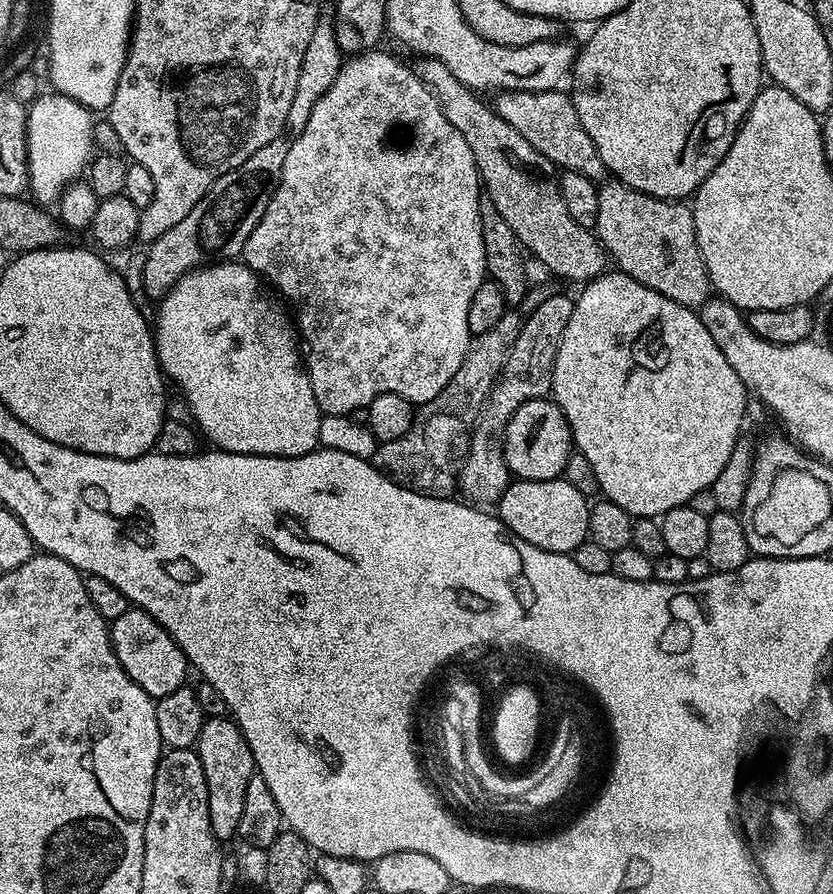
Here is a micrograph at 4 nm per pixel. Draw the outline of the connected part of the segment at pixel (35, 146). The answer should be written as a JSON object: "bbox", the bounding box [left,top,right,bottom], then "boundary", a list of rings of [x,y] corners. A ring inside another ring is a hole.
{"bbox":[27,90,94,206],"boundary":[[[55,90],[49,93],[49,96],[38,95],[27,105],[28,179],[31,199],[40,206],[55,205],[65,188],[85,175],[94,156],[93,113],[74,102],[74,98],[62,96]]]}

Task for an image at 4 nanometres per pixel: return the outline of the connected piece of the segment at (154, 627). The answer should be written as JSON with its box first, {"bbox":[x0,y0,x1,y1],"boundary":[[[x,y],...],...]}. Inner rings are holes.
{"bbox":[110,606,190,698],"boundary":[[[129,606],[126,614],[111,621],[110,631],[112,633],[112,649],[118,654],[118,662],[122,662],[122,670],[146,694],[153,698],[159,698],[166,694],[174,694],[174,690],[185,687],[184,680],[190,673],[190,665],[184,656],[184,651],[170,638],[170,634],[150,614],[143,612],[141,608]]]}

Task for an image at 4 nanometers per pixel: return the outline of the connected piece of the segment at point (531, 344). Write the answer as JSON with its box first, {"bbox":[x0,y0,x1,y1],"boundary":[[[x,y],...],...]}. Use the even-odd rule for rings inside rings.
{"bbox":[458,294,574,506],"boundary":[[[549,294],[546,302],[524,316],[522,330],[518,338],[514,338],[514,346],[502,366],[500,376],[492,385],[490,394],[480,407],[480,416],[472,425],[468,457],[464,459],[458,477],[459,491],[464,491],[469,496],[465,496],[469,501],[480,506],[492,506],[507,490],[510,473],[504,457],[504,431],[510,418],[514,418],[514,410],[518,410],[518,406],[531,400],[543,400],[551,393],[554,358],[558,354],[562,334],[566,334],[566,322],[570,322],[570,314],[574,314],[574,300],[571,295]]]}

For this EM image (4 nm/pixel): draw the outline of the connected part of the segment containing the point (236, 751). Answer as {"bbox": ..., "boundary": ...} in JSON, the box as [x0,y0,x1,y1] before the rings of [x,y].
{"bbox":[194,715,257,842],"boundary":[[[227,715],[205,719],[194,750],[206,774],[212,833],[221,842],[232,839],[235,841],[240,830],[242,805],[246,799],[246,785],[250,783],[252,776],[257,775],[254,754],[250,754],[250,746],[240,727]]]}

